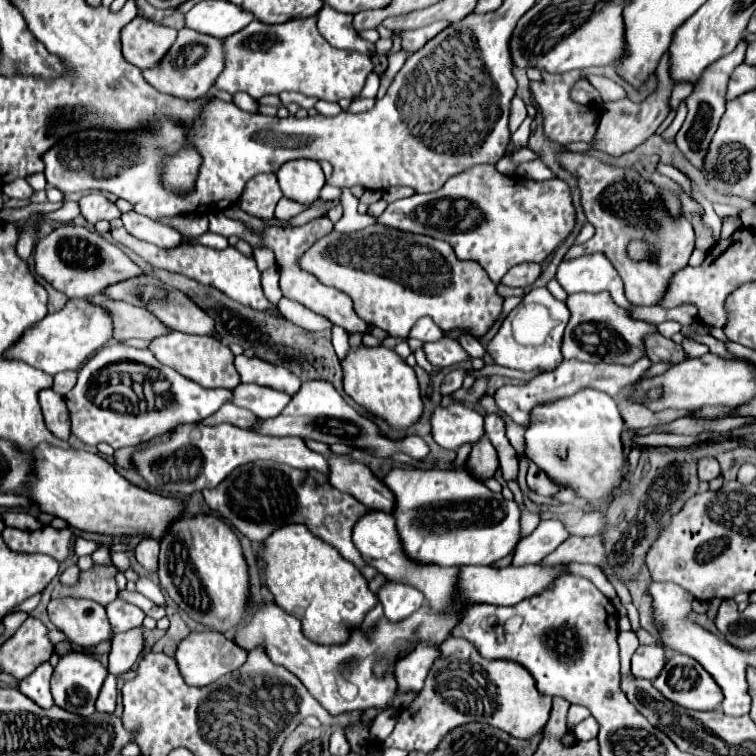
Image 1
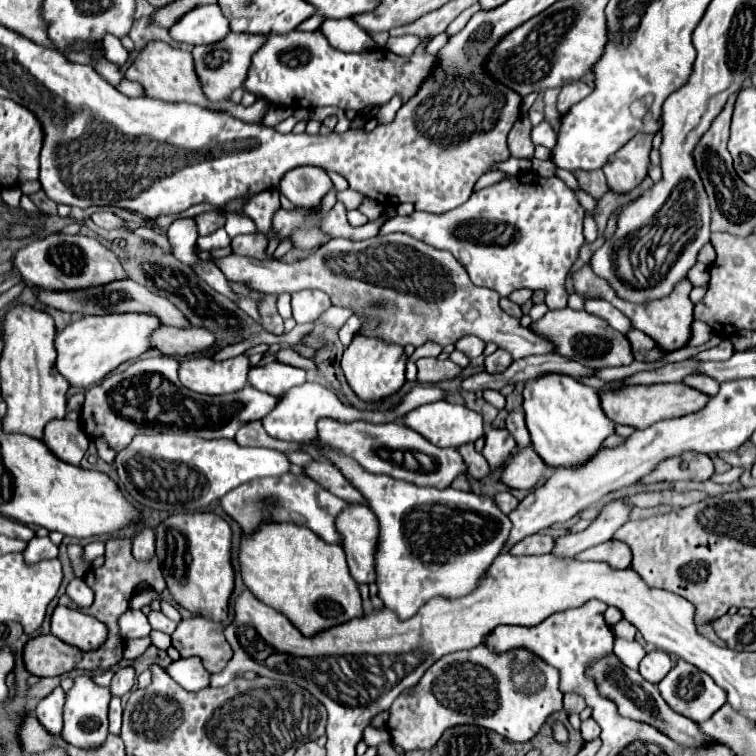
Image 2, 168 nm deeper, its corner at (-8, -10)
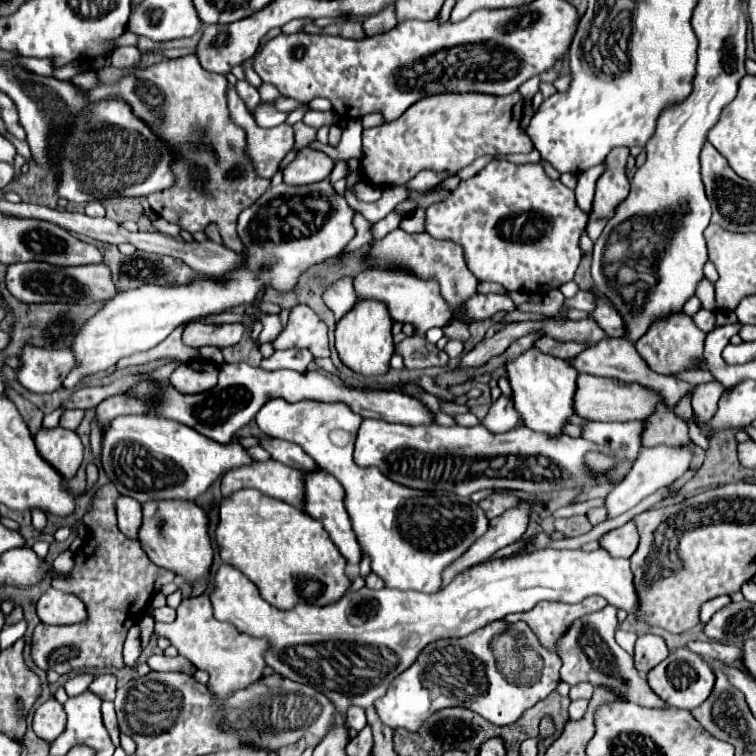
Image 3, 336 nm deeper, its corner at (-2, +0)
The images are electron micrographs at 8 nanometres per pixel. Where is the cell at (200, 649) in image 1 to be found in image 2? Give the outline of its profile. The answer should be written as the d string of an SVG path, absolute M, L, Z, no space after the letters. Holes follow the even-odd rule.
M180 658L178 662L172 662L166 672L170 678L174 678L184 690L196 692L208 686L210 674L204 670L200 658Z

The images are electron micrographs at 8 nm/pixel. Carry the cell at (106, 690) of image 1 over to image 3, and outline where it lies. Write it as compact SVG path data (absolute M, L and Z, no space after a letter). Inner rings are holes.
M104 700L102 702L102 714L104 714L104 726L114 742L114 746L120 746L120 730L118 730L118 722L116 722L116 712L114 712L114 704L110 700Z

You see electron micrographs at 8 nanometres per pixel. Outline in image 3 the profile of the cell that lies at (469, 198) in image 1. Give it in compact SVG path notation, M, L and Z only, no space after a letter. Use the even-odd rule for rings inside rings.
M492 160L474 178L462 180L450 198L426 210L426 232L434 238L460 244L468 270L482 282L502 284L508 292L546 294L572 280L582 258L578 238L586 222L588 216L578 208L574 190L566 188L560 180L548 178L540 164L512 164L506 160Z

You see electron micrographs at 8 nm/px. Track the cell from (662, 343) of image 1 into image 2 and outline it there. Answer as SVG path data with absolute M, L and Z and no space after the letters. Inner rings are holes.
M628 330L626 332L626 338L632 346L632 356L636 360L642 360L642 362L654 362L658 358L664 356L664 352L652 342L652 338L648 338L644 332L640 330Z

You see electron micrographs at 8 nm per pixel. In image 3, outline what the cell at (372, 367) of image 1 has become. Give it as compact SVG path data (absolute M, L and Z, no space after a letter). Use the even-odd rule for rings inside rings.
M362 300L356 302L354 308L338 320L336 326L336 350L344 366L360 376L384 376L390 370L390 358L394 356L394 342L392 342L392 318L382 302L376 300Z

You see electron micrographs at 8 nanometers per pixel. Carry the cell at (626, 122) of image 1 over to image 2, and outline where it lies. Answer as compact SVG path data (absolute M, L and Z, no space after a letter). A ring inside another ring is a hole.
M636 134L626 146L622 146L608 164L604 164L606 184L616 194L634 190L648 172L648 154L652 146L652 134Z

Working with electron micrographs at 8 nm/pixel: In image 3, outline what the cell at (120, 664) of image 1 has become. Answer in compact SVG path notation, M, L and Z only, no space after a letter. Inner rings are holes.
M100 674L92 684L90 690L98 694L102 700L114 700L116 694L116 676L114 674Z

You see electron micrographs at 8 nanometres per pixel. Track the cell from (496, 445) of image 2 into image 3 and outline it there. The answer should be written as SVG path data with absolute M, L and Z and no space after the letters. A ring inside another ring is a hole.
M500 396L488 410L486 418L482 420L482 424L486 426L486 430L490 432L508 432L512 428L518 426L518 414L514 412L514 404L510 398Z

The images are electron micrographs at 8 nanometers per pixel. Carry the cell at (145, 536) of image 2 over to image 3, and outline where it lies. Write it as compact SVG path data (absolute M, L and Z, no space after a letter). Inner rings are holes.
M122 496L116 504L118 508L118 528L124 536L138 540L138 532L142 526L142 508L134 498Z

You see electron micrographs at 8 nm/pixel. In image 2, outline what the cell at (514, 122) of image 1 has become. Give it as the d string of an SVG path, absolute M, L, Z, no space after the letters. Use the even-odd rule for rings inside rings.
M522 116L510 130L508 136L508 146L510 146L510 154L512 158L526 158L532 160L534 156L534 144L530 140L530 130L532 124L528 120L528 116Z

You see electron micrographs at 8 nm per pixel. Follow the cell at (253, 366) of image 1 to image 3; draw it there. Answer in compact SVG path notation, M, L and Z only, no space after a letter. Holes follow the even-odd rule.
M300 348L294 350L276 350L270 358L264 358L260 362L262 370L296 370L296 372L306 372L308 364L312 362L312 354Z

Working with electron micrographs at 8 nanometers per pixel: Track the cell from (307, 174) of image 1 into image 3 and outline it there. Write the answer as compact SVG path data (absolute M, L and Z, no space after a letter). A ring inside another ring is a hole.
M302 148L298 156L284 168L284 184L292 186L304 186L314 184L318 180L324 180L332 172L334 160L328 158L320 150Z

